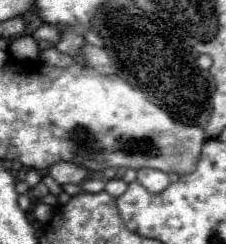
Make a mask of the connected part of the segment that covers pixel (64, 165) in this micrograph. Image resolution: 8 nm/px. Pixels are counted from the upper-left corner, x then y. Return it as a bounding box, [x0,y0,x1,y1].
[47,162,89,186]

